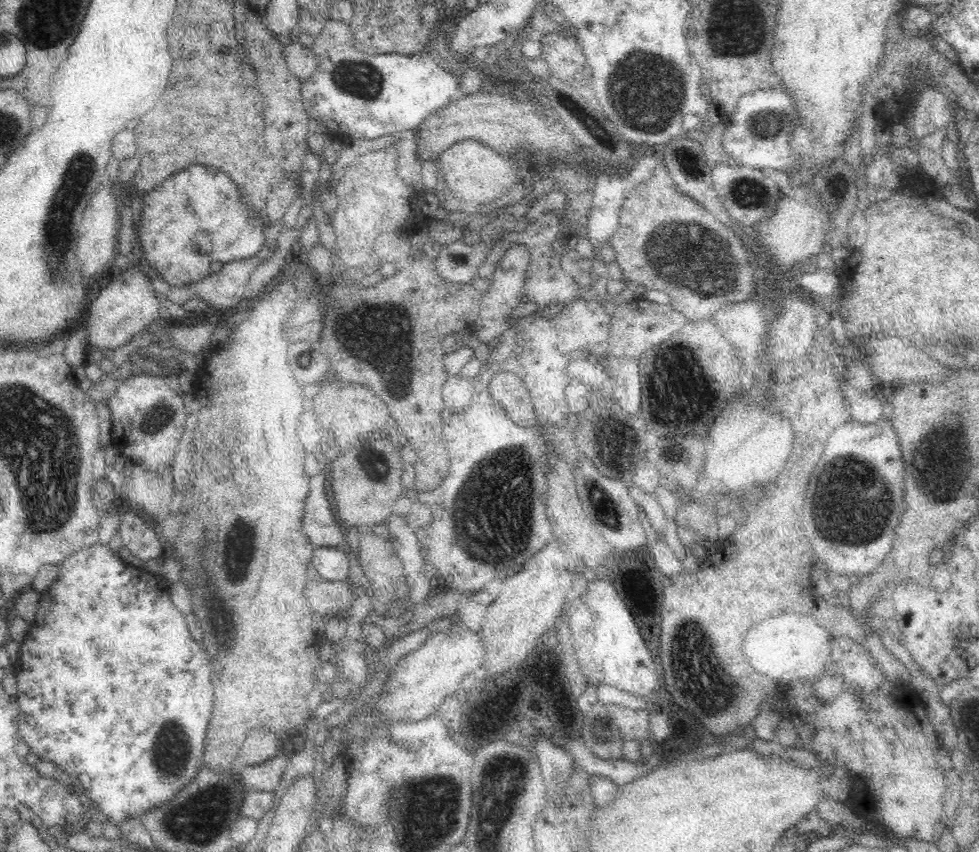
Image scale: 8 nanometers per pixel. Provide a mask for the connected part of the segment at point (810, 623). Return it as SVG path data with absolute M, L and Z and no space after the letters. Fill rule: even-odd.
M794 612L768 618L748 632L750 640L750 656L754 658L754 664L758 664L758 670L762 675L770 677L777 684L788 684L796 678L812 678L818 676L828 662L830 656L830 634L826 628L816 624L810 616L800 616ZM756 658L762 658L756 662Z

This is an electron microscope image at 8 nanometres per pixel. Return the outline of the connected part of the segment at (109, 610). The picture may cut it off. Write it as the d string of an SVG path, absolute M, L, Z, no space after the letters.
M98 542L86 550L66 557L64 562L58 565L58 578L43 592L35 618L27 638L21 644L15 672L18 685L19 736L20 740L30 747L29 758L34 758L32 761L52 762L62 772L73 776L75 779L72 780L79 790L85 792L89 800L95 803L100 812L114 824L122 824L124 818L140 818L144 812L160 804L166 804L170 798L174 798L174 794L178 794L194 780L202 767L202 760L206 754L204 741L206 726L212 718L214 700L211 659L199 638L192 640L195 634L193 631L188 632L190 626L188 616L172 606L168 582L159 578L157 571L153 570L153 574L144 574L144 567L134 567L126 562L119 548L104 546Z

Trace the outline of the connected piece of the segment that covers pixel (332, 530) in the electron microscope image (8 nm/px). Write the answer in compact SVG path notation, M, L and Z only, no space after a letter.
M323 468L311 477L306 508L302 516L302 533L315 547L338 547L345 542L345 534L334 517L329 498L328 478L330 471Z

